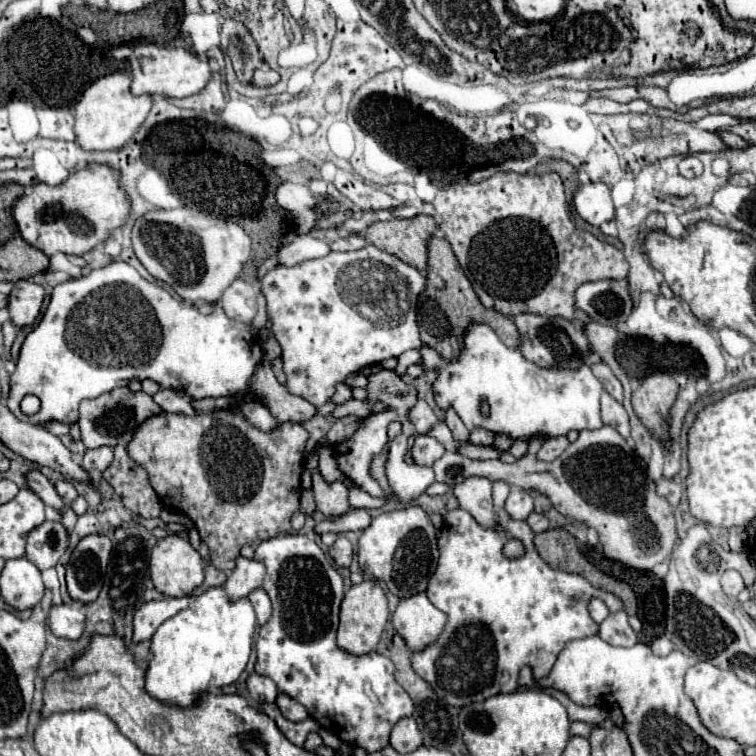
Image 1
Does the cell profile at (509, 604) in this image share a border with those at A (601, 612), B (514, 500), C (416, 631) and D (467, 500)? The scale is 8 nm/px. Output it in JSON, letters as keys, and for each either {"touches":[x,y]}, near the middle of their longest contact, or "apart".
{"A":{"touches":[588,609]},"B":{"touches":[507,512]},"C":{"touches":[441,630]},"D":{"touches":[492,508]}}

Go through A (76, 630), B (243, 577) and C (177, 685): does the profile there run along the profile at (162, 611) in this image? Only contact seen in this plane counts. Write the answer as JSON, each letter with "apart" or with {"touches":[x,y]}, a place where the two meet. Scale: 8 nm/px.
{"A":"apart","B":"apart","C":{"touches":[170,616]}}

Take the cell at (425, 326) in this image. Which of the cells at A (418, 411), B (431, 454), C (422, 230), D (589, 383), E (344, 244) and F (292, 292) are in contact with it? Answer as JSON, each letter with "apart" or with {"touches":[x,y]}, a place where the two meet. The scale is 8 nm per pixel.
{"A":"apart","B":"apart","C":{"touches":[427,253]},"D":{"touches":[492,330]},"E":"apart","F":{"touches":[417,308]}}

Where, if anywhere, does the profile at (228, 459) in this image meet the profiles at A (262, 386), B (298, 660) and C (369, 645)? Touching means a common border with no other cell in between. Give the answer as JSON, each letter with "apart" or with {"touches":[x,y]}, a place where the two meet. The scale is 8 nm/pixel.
{"A":{"touches":[291,422]},"B":{"touches":[272,537]},"C":"apart"}

